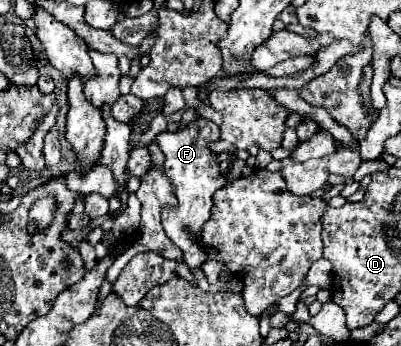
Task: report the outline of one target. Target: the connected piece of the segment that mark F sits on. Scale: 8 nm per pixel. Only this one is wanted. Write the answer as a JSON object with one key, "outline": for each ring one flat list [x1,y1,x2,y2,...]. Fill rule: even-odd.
{"outline":[[198,116,186,128,178,130,178,132,164,130,154,140,166,156,164,172,170,178,170,182,174,184,174,194,178,198,176,208,162,210,162,226,168,234,168,238,172,238,172,242,176,242,176,246,184,252,184,262,190,268,198,268,204,262,204,252,196,244,196,238,200,236,204,222,210,218,212,194,218,188,226,186,226,182,228,182,226,176,220,172,218,154,210,150,210,142,220,140,220,126]]}

